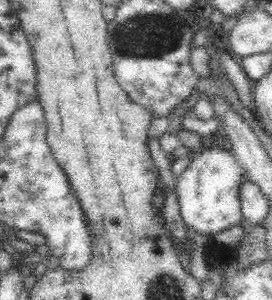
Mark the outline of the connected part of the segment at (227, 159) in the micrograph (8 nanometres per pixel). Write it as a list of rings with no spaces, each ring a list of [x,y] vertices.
[[[201,148],[193,152],[192,159],[177,177],[176,196],[186,228],[195,230],[203,241],[207,241],[217,232],[242,222],[239,191],[242,180],[247,176],[231,150]]]

